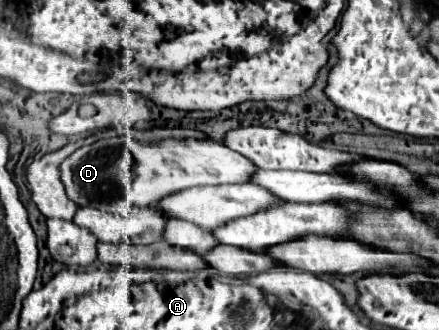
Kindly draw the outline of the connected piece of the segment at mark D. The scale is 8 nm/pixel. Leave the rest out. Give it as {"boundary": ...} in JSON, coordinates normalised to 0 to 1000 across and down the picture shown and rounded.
{"boundary":[[[282,409],[232,421],[214,439],[178,452],[141,494],[141,548],[150,561],[155,597],[164,597],[164,609],[173,609],[182,627],[219,621],[223,633],[237,633],[251,579],[246,561],[255,561],[255,573],[273,573],[296,615],[333,627],[433,567],[569,555],[579,518],[588,518],[588,506],[574,500],[569,482],[478,421],[378,421],[351,439],[319,439],[301,415]]]}

